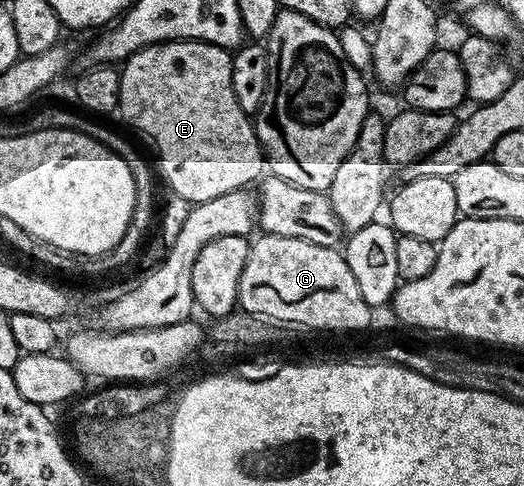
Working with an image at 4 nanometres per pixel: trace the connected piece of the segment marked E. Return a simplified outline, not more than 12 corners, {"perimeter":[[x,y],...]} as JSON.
{"perimeter":[[158,42],[121,66],[118,113],[192,204],[265,174],[231,54]]}

